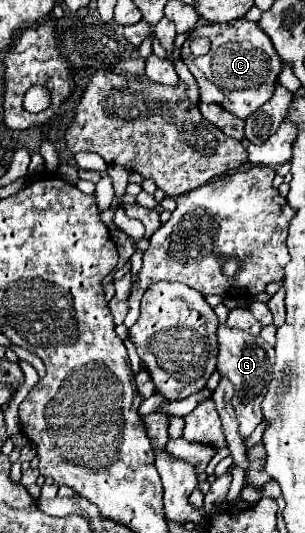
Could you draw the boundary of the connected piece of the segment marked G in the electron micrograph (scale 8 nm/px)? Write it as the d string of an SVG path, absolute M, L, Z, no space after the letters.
M218 326L216 338L218 338L218 374L234 384L232 406L240 424L240 432L244 438L248 438L254 432L254 428L262 422L260 402L264 400L268 384L272 380L274 348L266 344L260 336L252 336L246 330L238 330L238 328Z

